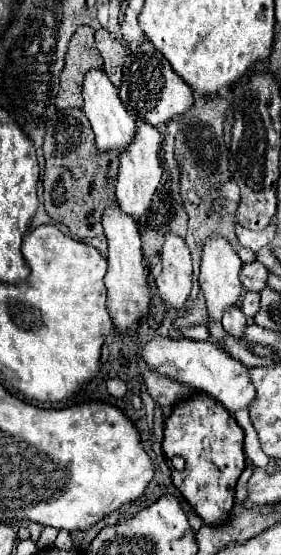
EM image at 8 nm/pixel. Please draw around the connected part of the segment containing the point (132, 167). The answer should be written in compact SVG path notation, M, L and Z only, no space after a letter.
M139 123L135 143L127 151L121 153L121 165L119 165L119 179L117 179L117 201L125 215L131 215L135 221L139 221L151 207L153 195L157 191L157 185L161 181L163 169L159 161L159 149L161 149L161 135L159 131L149 123Z

